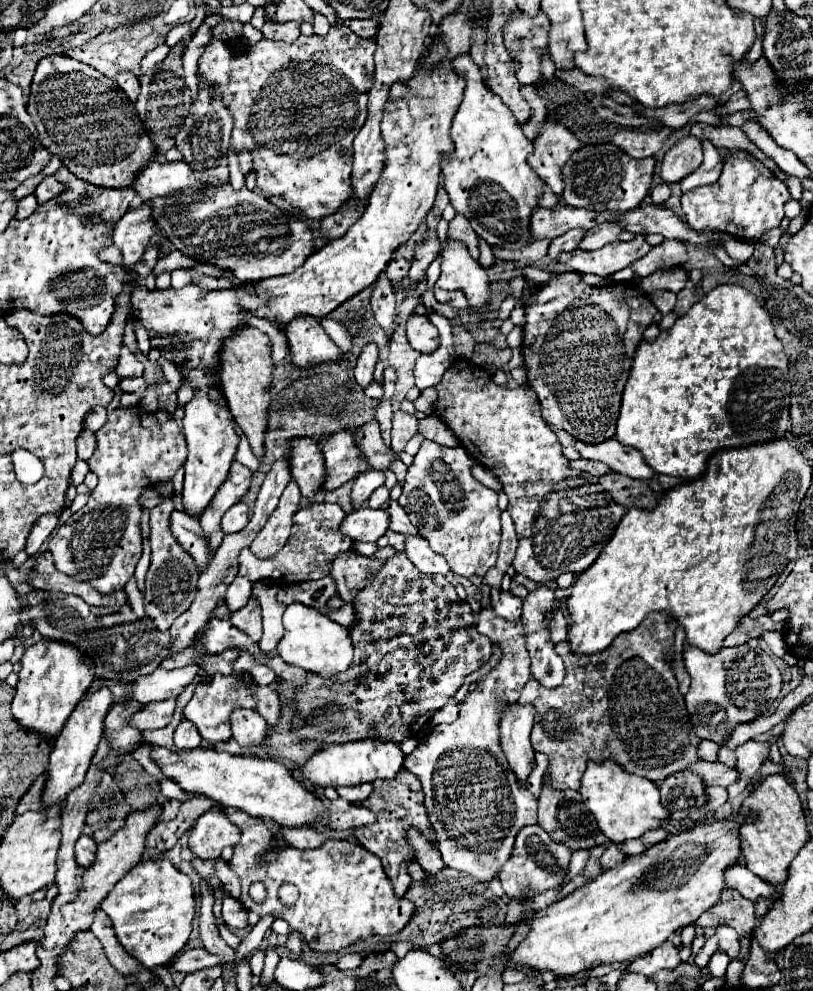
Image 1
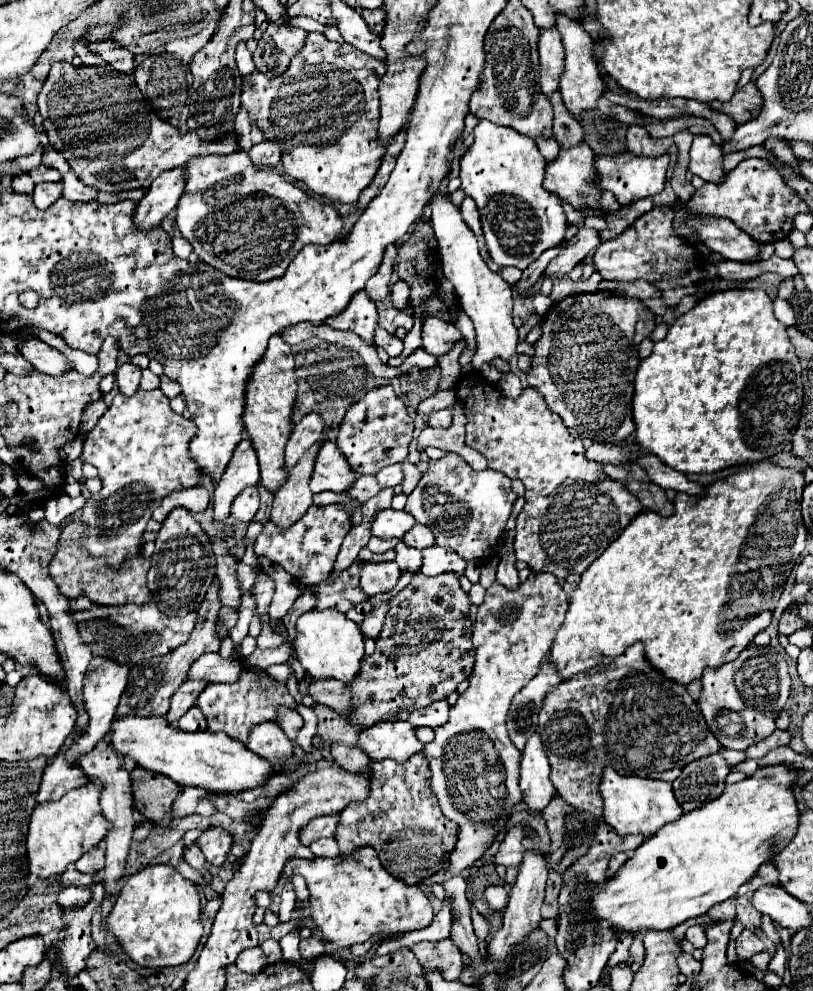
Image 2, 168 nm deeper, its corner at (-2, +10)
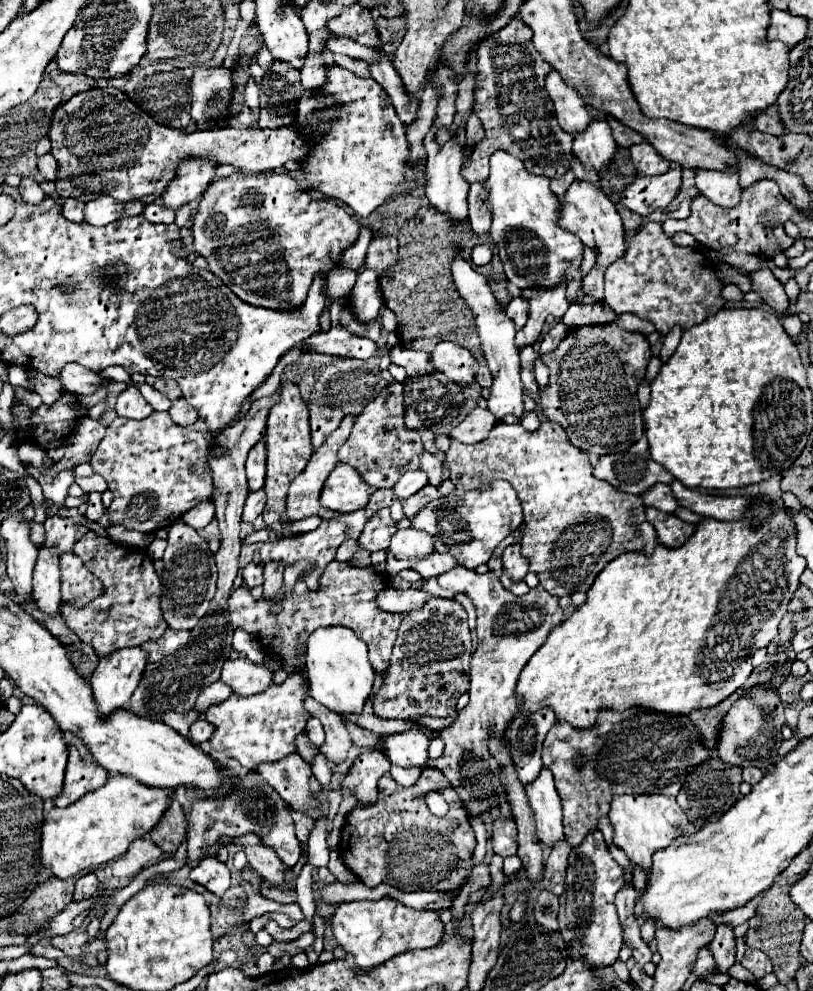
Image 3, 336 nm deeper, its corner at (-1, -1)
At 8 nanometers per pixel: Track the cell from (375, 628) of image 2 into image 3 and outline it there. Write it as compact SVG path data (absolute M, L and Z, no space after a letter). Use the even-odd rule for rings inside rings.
M333 560L327 564L319 578L319 590L309 590L303 576L297 580L293 590L287 594L281 590L273 598L259 598L255 600L249 592L249 588L241 586L233 590L229 598L229 616L231 616L231 626L233 628L243 628L249 634L253 634L265 652L275 652L283 662L287 662L293 668L305 666L305 646L307 646L307 636L315 632L317 628L327 628L327 626L345 626L351 628L359 638L363 638L369 646L369 660L375 668L377 674L385 676L389 670L391 662L391 648L397 638L399 624L403 620L401 614L389 614L383 612L375 598L381 590L389 588L387 576L375 572L375 570L365 570L351 566L349 562L337 562ZM281 602L279 612L271 612L271 608ZM301 654L301 658L297 658Z

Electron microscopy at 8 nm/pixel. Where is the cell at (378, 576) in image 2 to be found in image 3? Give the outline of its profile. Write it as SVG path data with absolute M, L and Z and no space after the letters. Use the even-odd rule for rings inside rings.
M385 588L383 592L379 592L379 608L383 608L385 612L411 612L411 610L419 610L425 606L425 602L429 602L431 594L425 590L395 590L395 588Z

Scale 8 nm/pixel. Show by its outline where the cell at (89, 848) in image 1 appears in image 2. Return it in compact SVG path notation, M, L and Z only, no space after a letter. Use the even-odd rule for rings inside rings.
M94 847L90 851L86 851L78 861L76 861L76 869L82 873L98 873L104 867L104 851L102 847Z

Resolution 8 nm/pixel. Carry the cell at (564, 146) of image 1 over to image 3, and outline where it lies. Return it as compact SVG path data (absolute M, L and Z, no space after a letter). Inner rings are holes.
M575 180L565 194L565 202L561 204L559 224L567 232L575 234L585 246L595 250L597 262L595 262L593 270L583 278L583 292L593 296L597 302L601 302L603 300L603 274L609 264L623 258L623 254L625 254L625 230L623 230L623 222L621 222L621 216L617 212L615 204L603 194L603 190L595 188L589 182Z

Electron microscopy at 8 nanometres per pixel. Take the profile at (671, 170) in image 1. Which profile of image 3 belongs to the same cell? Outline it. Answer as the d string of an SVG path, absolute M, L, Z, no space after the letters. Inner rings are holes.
M699 170L695 176L695 186L705 198L721 208L735 208L741 202L741 186L735 172Z

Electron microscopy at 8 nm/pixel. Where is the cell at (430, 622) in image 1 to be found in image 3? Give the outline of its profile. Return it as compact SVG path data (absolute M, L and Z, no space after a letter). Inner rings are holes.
M431 598L419 612L409 612L403 616L393 656L391 668L383 680L383 686L373 702L373 710L381 718L411 718L411 716L455 716L455 704L461 694L469 688L469 660L471 660L471 630L467 626L467 614L463 606L455 600Z

